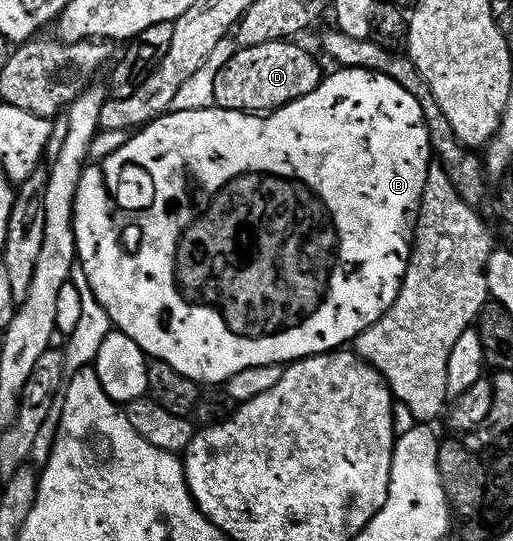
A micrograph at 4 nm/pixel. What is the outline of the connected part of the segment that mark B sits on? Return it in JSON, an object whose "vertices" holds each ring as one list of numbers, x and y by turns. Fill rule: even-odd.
{"vertices":[[340,68,335,72,337,74,329,73,320,83,320,87,314,92,310,92,310,96,302,96,298,100,286,104,280,110,265,114,246,114,243,110,222,110,219,108,195,110,194,112,172,110,135,131,129,137,128,143,122,148,118,148,118,152,114,152,114,156,110,156,102,163,89,165,85,169,82,180,78,184,78,196,74,200,74,236,76,237,78,265,86,272,86,280,90,280,90,288,94,288,94,296,98,300,98,304,102,304,102,308,106,308,113,327,119,333,130,336,130,340,134,340,134,344,138,344,138,348,142,348,142,352,147,354,149,359,170,364,170,368,174,368,174,372,182,372,182,376,186,376,191,382,197,384,226,384,231,378,238,376,238,372,246,372,246,368,258,368,262,364,284,366,299,362,301,358,312,358,316,354,331,354,347,347,349,344,355,343,356,337,362,332,366,332,366,328,378,324,378,320,382,320,382,316,386,316,386,312,394,304,394,300,398,300,398,292,402,288,404,277,408,275,408,258,412,255,411,241,414,237,414,226,410,218,408,222,408,214,416,216,420,212,420,201,426,188,428,168,434,162,432,137,428,134,428,126,424,123,424,113,418,100,414,100,414,96,410,96,410,92,406,92,406,88,402,88,402,84,398,84,381,74,376,74,372,70]]}

